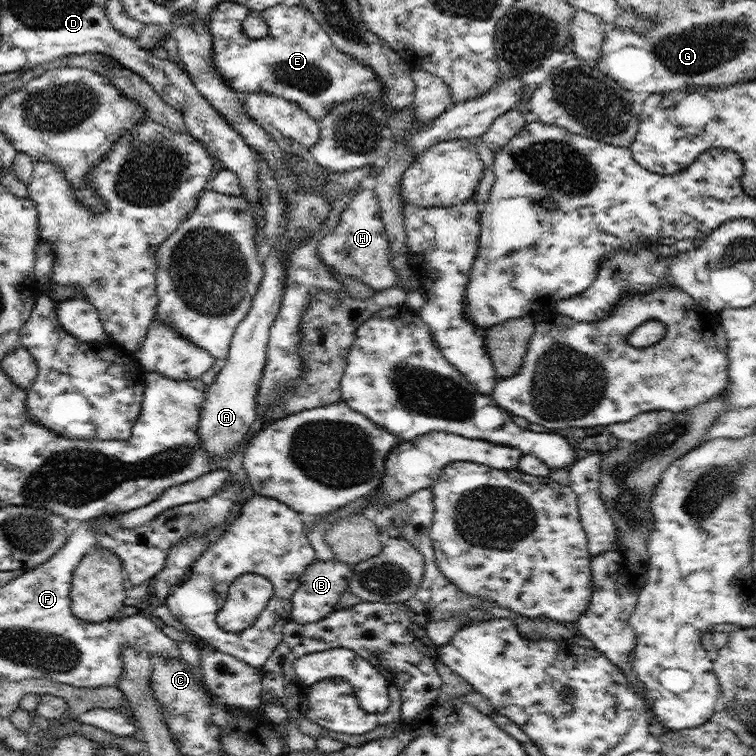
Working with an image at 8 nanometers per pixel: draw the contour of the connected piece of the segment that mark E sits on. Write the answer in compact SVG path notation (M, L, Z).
M221 2L213 8L210 18L206 20L212 35L213 61L216 70L236 93L243 96L250 91L264 91L287 98L290 102L300 105L317 121L320 121L334 105L356 97L368 97L377 103L387 105L384 94L380 92L381 85L372 68L354 62L353 56L338 50L328 33L314 20L305 6L301 4L287 6L282 3L263 10L259 16L267 24L268 34L260 39L248 37L242 29L242 22L250 13L247 6L237 2Z

